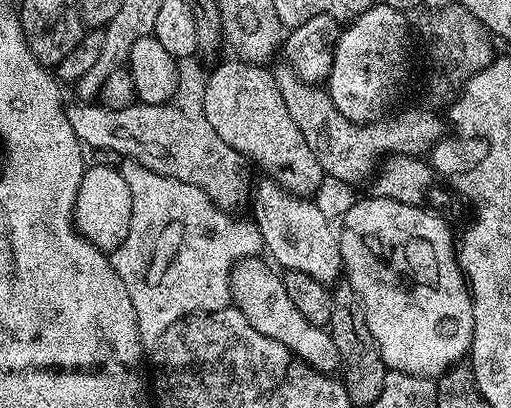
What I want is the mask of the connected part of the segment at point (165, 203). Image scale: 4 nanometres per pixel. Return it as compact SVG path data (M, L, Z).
M134 161L120 163L123 164L118 164L117 169L129 185L129 193L135 191L135 209L131 212L127 236L113 252L113 266L125 289L131 287L129 295L135 295L132 305L133 309L139 307L135 314L139 340L144 346L151 347L177 320L201 311L224 310L232 302L232 297L228 276L227 279L223 276L219 263L227 263L230 259L250 260L258 251L264 250L263 238L250 218L234 219L234 214L221 210L201 189L153 173Z

